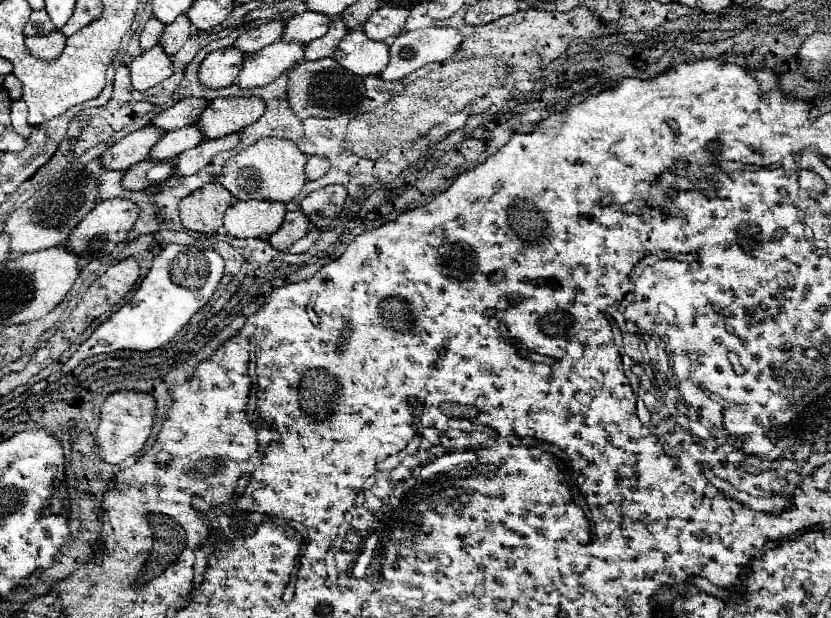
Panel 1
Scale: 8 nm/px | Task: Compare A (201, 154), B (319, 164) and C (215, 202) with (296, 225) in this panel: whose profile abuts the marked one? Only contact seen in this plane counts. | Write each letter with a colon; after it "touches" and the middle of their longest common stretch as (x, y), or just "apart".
A: apart
B: apart
C: apart

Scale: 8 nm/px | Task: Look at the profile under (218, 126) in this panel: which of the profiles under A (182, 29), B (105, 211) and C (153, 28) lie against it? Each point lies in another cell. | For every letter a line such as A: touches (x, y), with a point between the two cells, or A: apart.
A: apart
B: apart
C: apart

